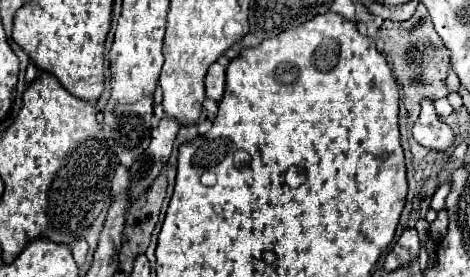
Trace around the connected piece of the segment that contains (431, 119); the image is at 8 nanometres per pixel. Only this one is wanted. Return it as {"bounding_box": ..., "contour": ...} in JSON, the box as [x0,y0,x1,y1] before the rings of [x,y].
{"bounding_box":[412,99,454,151],"contour":[[[426,99],[422,101],[422,115],[414,123],[412,135],[420,145],[432,151],[444,151],[454,141],[452,129],[440,121],[440,117],[434,111],[434,105],[428,103]]]}

